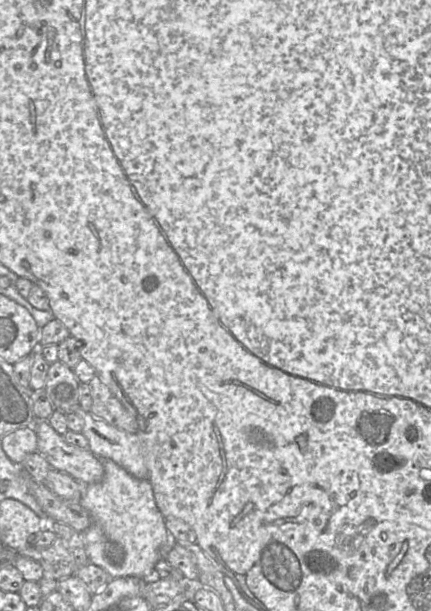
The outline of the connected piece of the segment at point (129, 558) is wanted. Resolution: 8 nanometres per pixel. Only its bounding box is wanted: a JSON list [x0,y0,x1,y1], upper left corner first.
[79,460,177,578]

